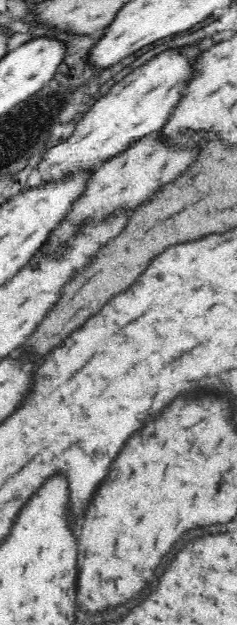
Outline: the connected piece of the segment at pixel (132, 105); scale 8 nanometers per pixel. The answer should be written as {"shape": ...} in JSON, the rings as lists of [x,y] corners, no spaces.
{"shape":[[[198,43],[171,47],[169,51],[151,57],[112,85],[109,91],[76,121],[75,129],[66,141],[55,143],[47,149],[44,158],[36,167],[41,173],[42,181],[61,179],[69,173],[75,174],[79,169],[96,169],[104,161],[125,151],[143,135],[160,131],[171,119],[170,115],[190,84],[196,63],[204,51]]]}

